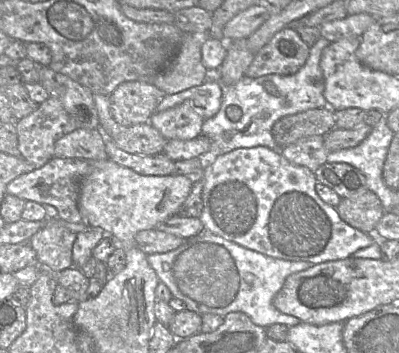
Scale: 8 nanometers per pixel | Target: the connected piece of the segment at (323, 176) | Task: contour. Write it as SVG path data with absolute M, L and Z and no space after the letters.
M346 163L322 164L314 172L317 182L329 187L342 199L367 191L366 178L356 168Z

